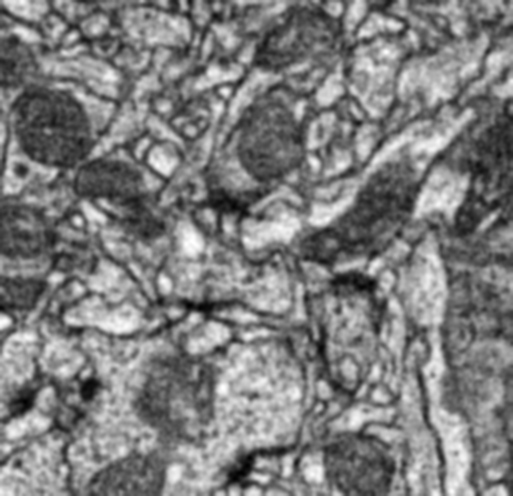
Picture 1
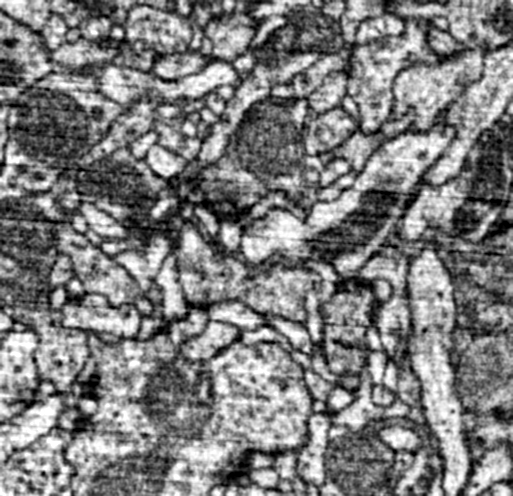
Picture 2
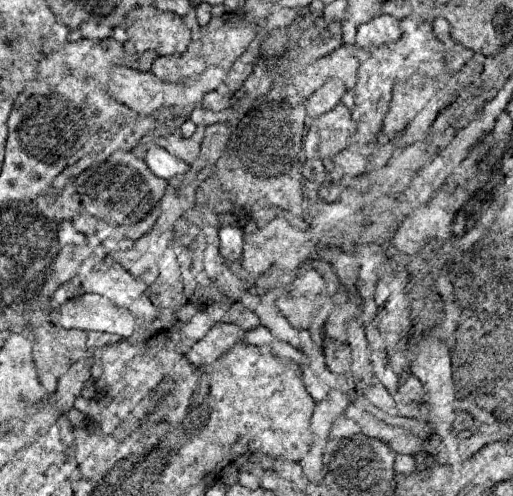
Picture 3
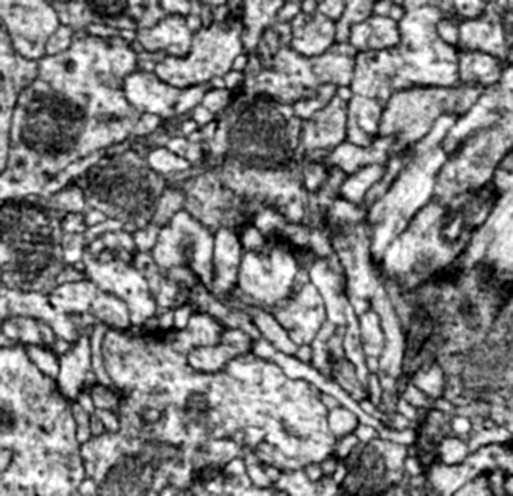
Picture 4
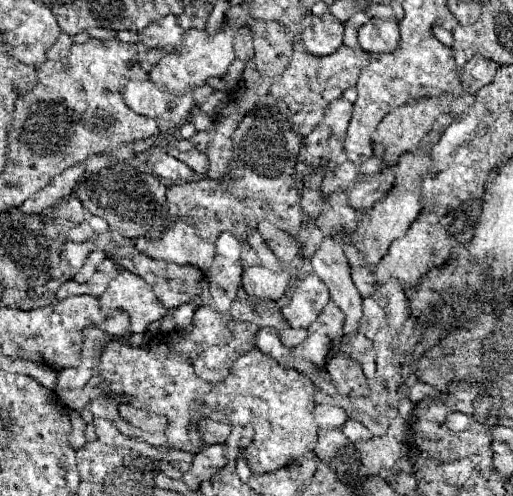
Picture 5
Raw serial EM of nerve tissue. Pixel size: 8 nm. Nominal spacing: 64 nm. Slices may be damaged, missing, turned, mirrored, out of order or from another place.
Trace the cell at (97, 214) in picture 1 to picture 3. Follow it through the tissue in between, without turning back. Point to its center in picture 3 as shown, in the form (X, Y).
(108, 235)

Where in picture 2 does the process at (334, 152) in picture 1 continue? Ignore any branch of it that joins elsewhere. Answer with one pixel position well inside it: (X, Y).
(338, 167)

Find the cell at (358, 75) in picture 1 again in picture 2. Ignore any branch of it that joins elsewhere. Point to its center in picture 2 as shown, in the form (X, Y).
(373, 67)

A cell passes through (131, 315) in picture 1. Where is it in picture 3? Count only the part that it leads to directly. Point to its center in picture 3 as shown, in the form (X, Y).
(91, 313)

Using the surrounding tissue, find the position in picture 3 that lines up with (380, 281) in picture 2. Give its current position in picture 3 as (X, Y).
(380, 281)

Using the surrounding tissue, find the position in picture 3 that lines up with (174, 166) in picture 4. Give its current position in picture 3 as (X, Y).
(175, 170)

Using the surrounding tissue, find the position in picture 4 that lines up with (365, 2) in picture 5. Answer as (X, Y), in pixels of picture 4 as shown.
(359, 2)

